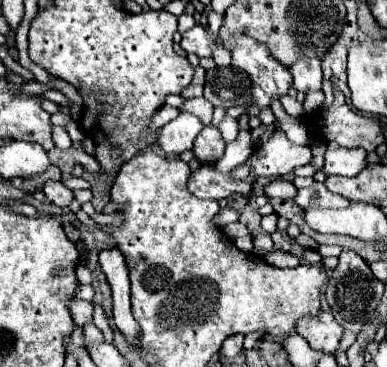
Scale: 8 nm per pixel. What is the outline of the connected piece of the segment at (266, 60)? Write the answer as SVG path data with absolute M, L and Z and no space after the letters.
M244 34L234 36L236 48L232 50L232 66L248 72L252 80L254 104L246 110L248 116L258 116L262 110L270 108L274 98L282 98L292 86L292 74L276 58L270 56L264 44Z

